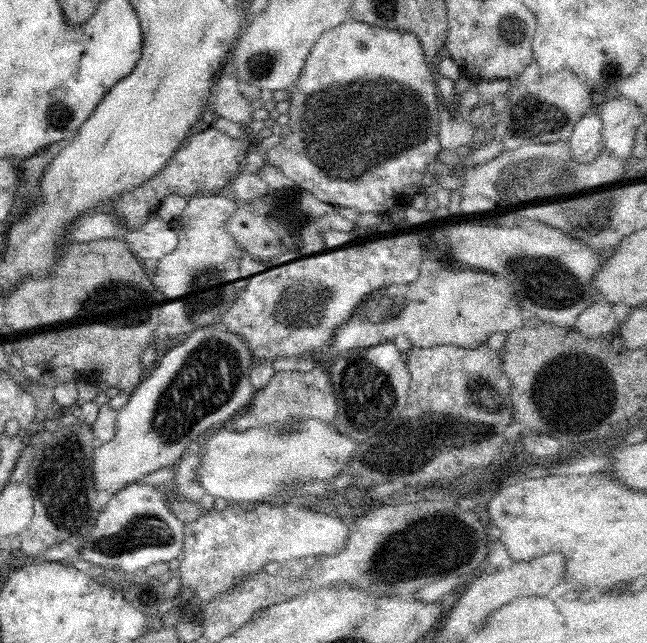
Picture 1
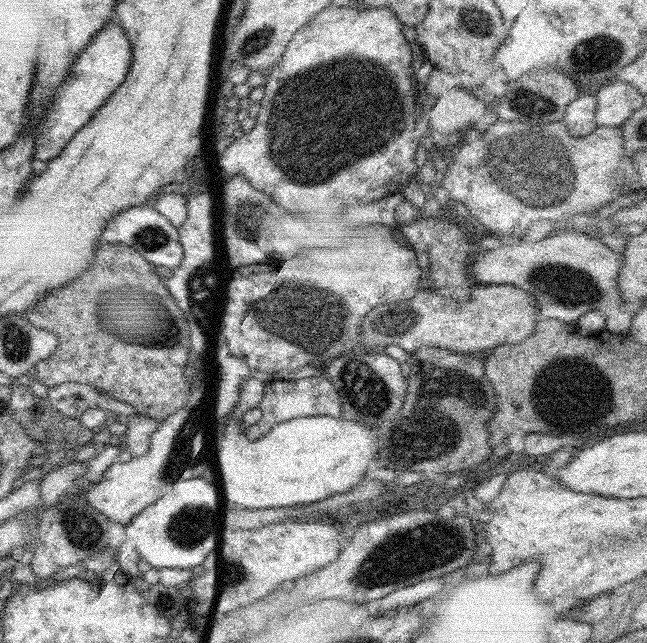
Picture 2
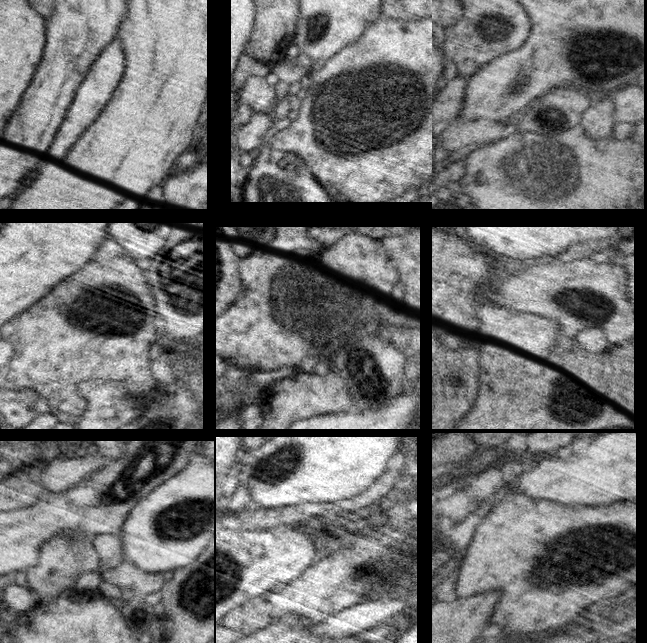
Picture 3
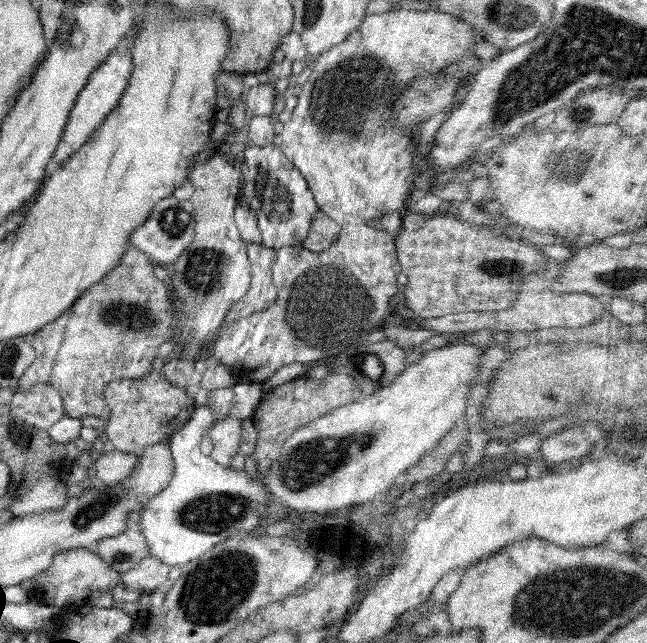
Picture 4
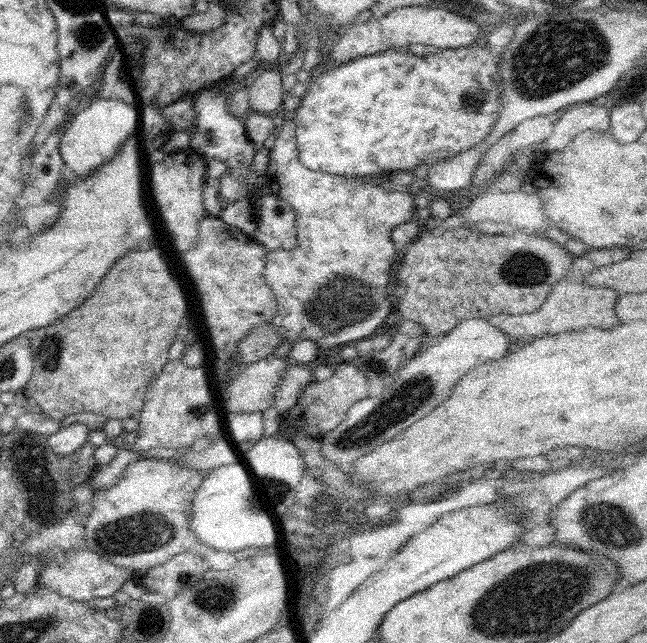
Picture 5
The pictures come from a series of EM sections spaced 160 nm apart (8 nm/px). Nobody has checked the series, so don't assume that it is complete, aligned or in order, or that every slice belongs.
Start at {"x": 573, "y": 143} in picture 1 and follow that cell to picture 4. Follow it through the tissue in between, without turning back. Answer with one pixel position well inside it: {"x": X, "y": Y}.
{"x": 637, "y": 119}

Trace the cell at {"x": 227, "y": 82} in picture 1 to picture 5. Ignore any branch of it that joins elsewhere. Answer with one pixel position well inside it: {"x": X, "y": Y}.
{"x": 266, "y": 94}

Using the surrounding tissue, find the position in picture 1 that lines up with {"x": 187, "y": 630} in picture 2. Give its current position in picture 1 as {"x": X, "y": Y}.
{"x": 164, "y": 626}

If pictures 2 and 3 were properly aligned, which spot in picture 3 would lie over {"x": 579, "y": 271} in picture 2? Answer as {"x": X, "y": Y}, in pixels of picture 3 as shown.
{"x": 574, "y": 292}

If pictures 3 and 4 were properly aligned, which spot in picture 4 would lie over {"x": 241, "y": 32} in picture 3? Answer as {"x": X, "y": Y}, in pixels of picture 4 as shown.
{"x": 227, "y": 39}

